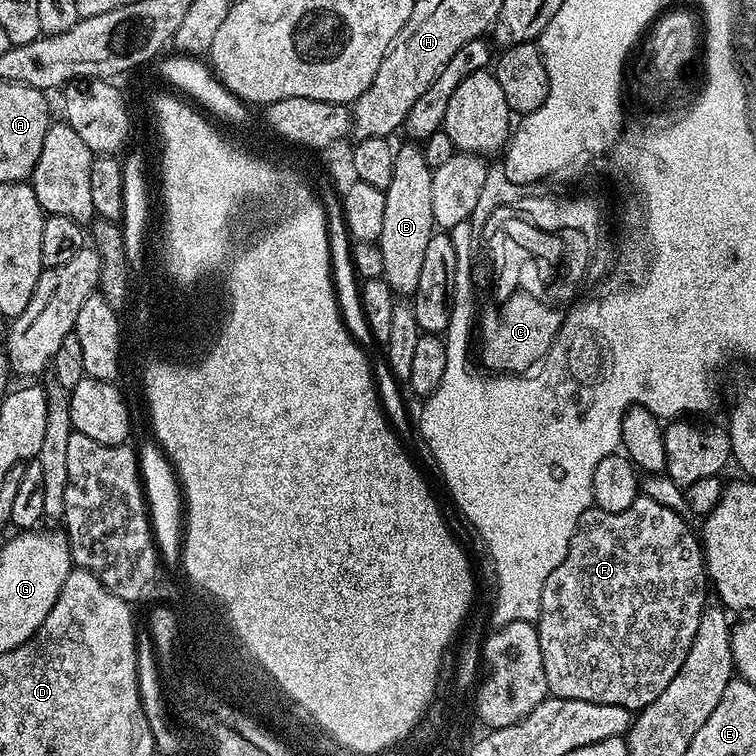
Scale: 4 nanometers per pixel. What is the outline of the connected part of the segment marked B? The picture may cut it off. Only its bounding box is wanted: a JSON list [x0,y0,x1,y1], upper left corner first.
[378,143,436,298]

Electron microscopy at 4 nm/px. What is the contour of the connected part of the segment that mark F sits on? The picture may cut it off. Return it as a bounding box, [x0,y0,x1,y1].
[538,494,710,710]

